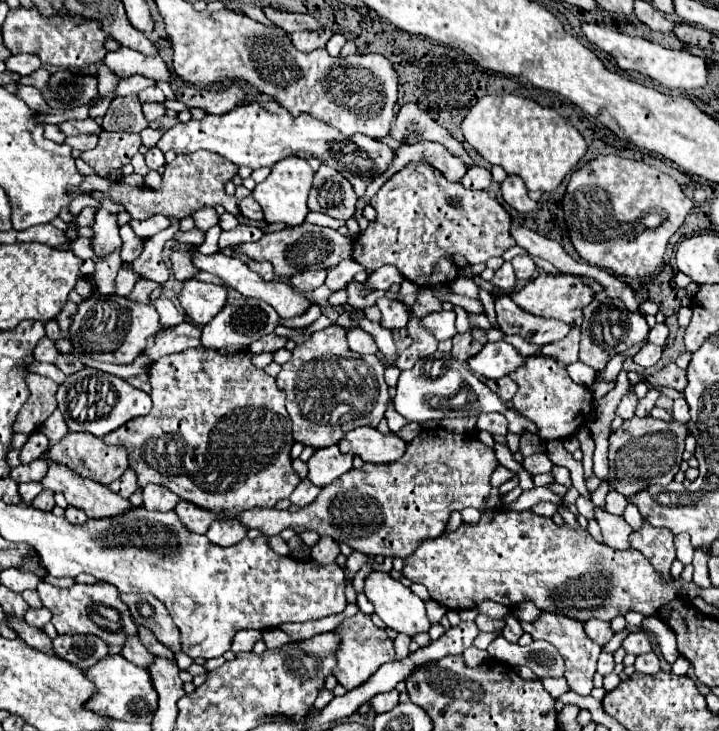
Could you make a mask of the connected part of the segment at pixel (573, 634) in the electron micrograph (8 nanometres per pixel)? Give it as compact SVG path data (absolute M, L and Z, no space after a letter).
M542 613L534 623L520 623L522 629L526 633L532 635L532 639L544 639L544 641L550 641L554 643L554 647L558 647L560 655L564 657L566 661L566 681L568 681L568 687L570 691L574 691L576 695L590 695L590 691L594 689L594 683L592 683L592 675L596 671L596 661L598 661L598 655L602 651L600 645L596 645L594 641L590 641L584 633L584 627L582 623L574 621L574 619L566 619L562 615L554 615L554 613Z

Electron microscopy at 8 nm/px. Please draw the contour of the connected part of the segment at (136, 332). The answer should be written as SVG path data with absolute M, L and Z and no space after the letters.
M160 284L150 295L148 303L132 301L122 295L102 295L96 291L90 299L84 299L74 313L68 339L76 351L76 355L84 355L96 361L108 363L132 363L148 345L148 337L152 337L160 329L160 317L154 307L154 301L161 294L163 285Z

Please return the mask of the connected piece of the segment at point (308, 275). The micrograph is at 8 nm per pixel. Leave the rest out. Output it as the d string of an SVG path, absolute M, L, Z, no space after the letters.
M302 271L294 277L290 277L290 285L302 293L310 293L316 287L320 287L326 279L326 271Z

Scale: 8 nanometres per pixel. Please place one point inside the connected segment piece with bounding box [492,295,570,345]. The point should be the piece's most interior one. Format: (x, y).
(513, 321)

